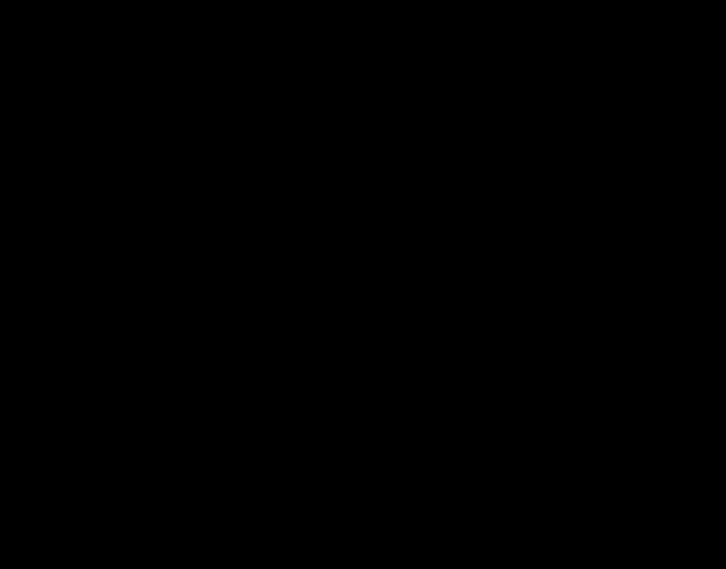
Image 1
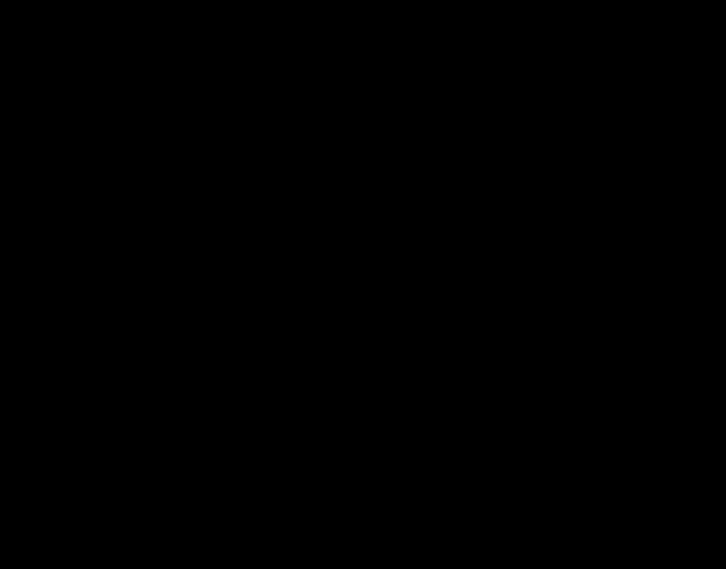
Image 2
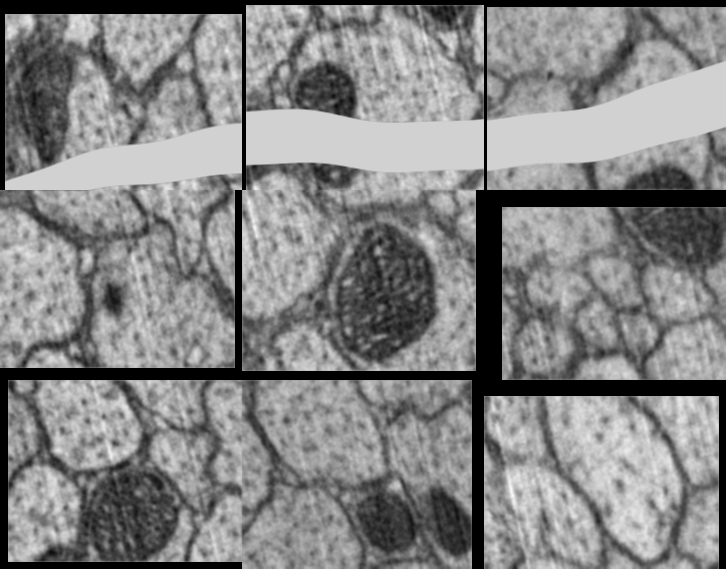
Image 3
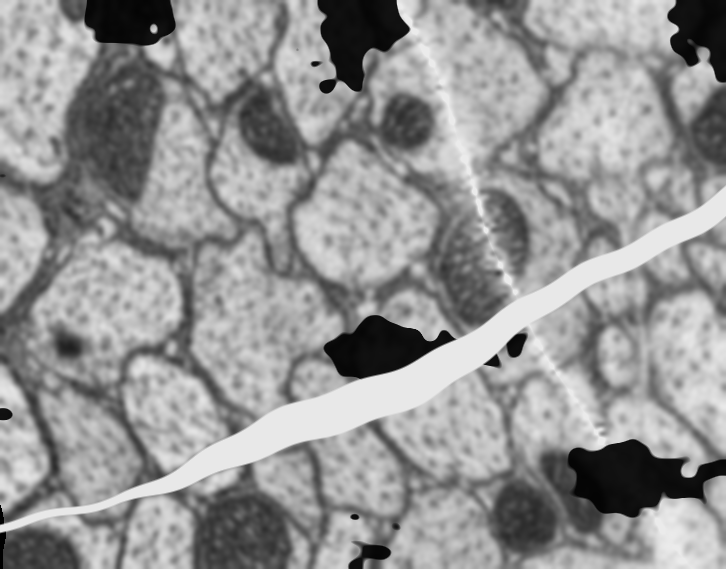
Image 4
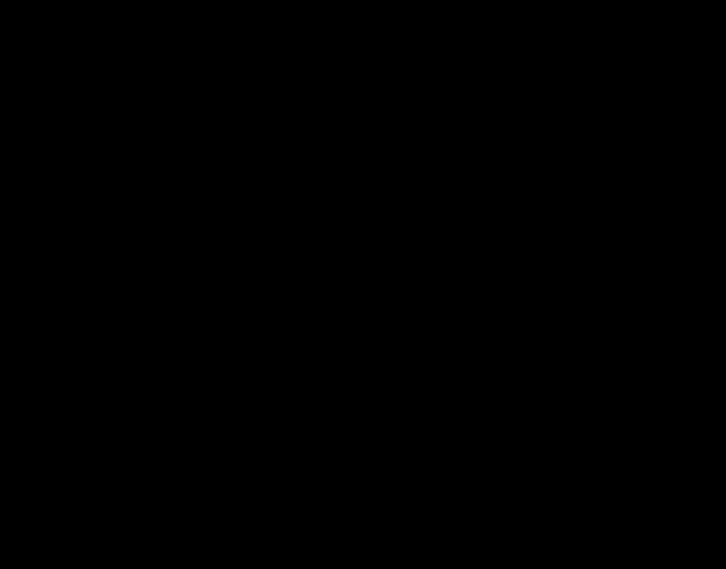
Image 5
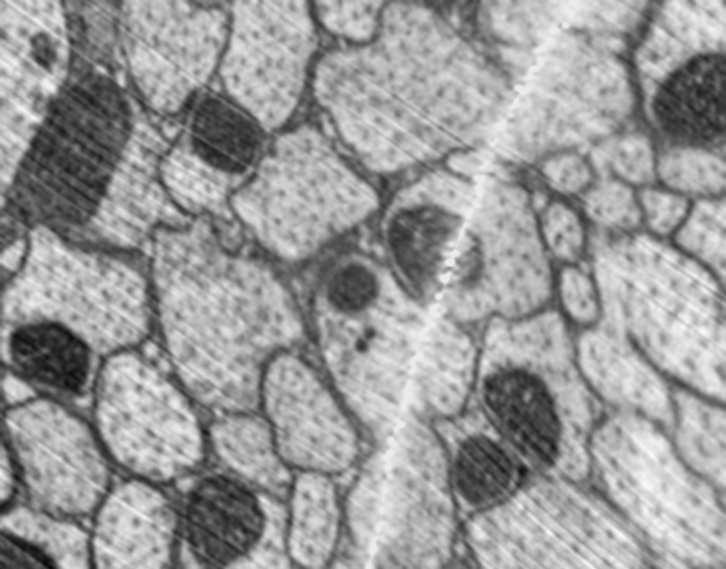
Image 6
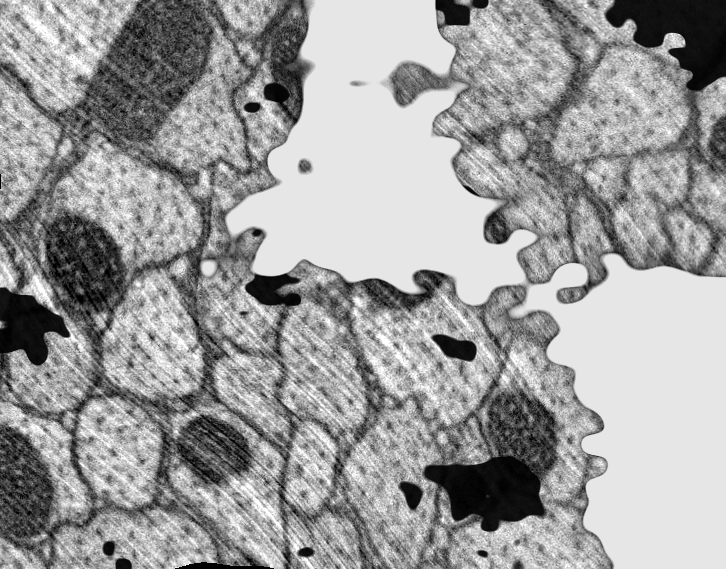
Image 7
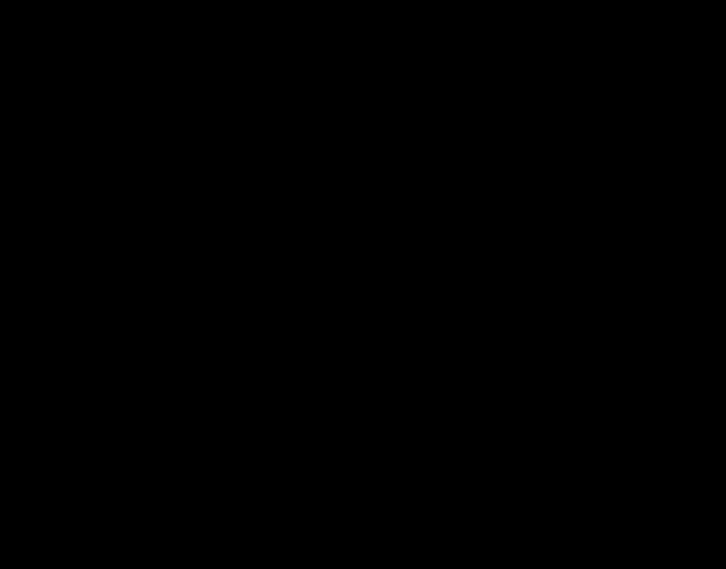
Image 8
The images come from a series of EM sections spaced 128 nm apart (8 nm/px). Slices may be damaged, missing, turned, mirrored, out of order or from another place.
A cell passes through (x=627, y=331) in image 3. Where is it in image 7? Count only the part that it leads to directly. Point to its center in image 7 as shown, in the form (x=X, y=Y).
(x=691, y=243)

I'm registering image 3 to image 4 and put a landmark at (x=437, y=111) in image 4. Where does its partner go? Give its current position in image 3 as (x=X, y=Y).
(x=348, y=83)

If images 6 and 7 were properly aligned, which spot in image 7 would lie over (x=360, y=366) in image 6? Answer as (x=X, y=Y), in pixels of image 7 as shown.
(x=397, y=346)

